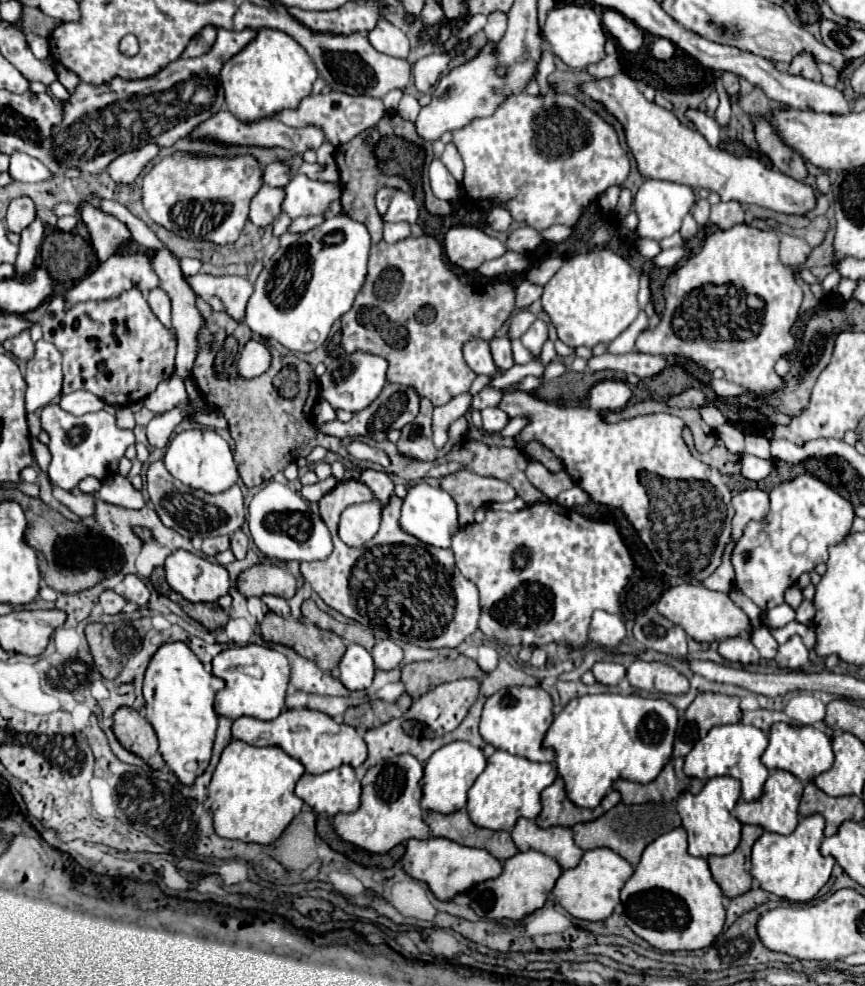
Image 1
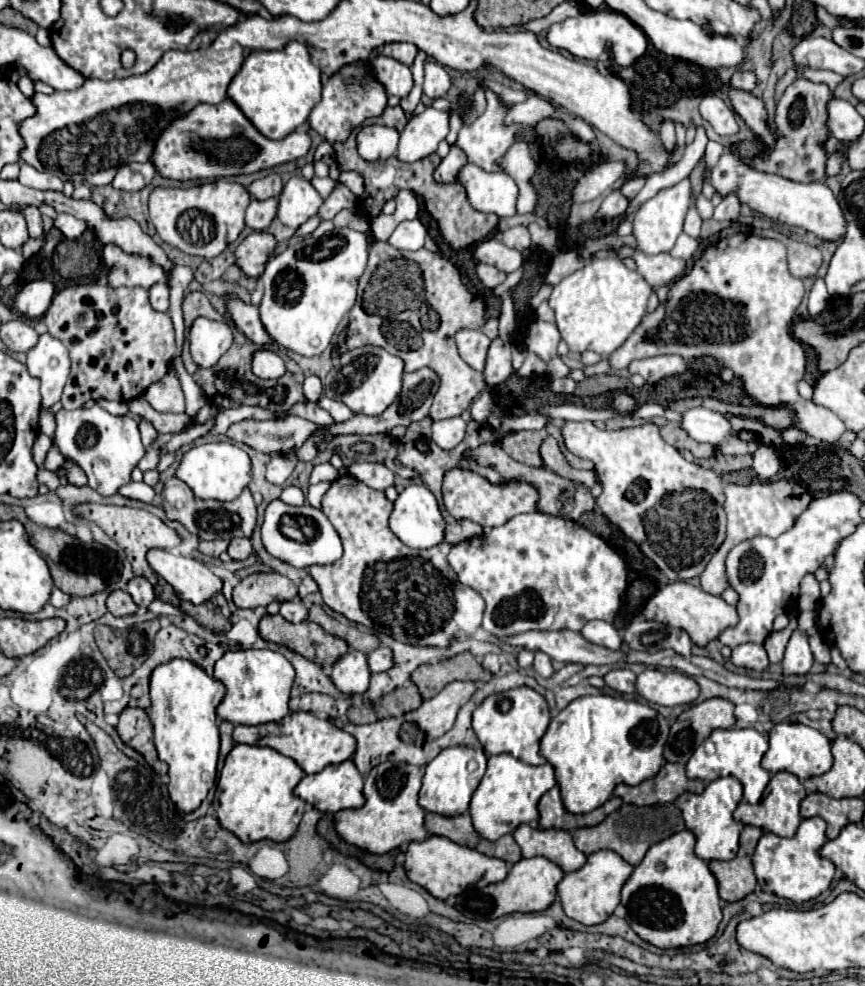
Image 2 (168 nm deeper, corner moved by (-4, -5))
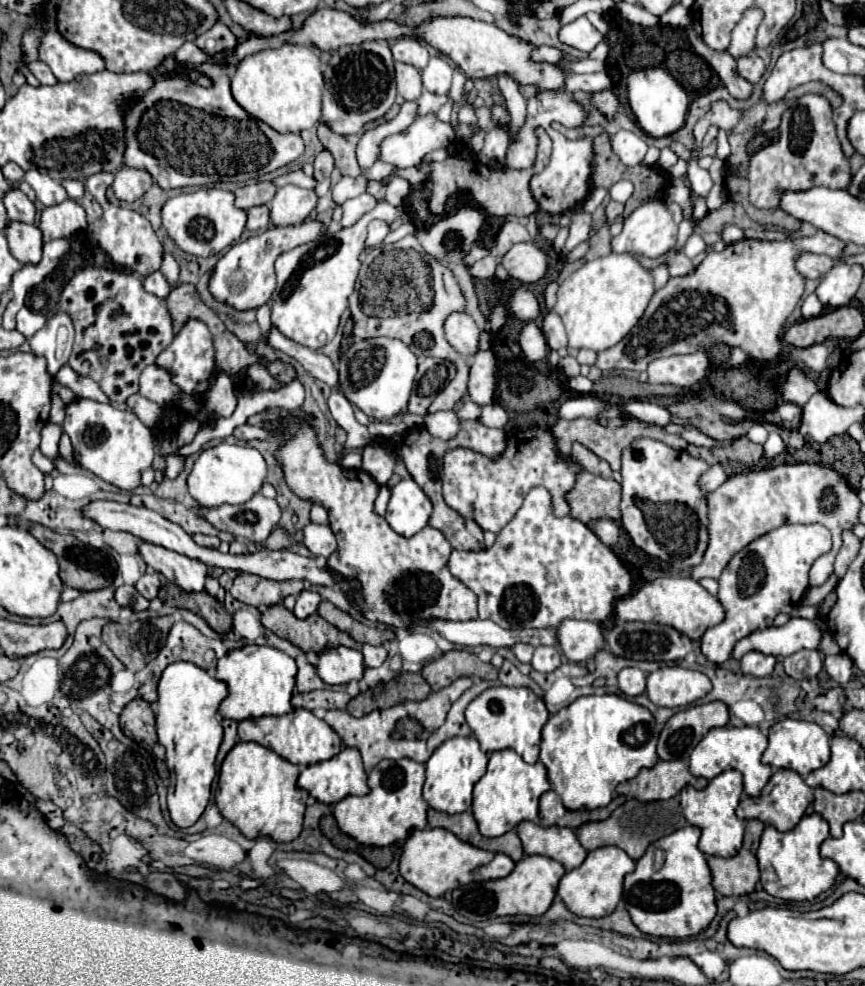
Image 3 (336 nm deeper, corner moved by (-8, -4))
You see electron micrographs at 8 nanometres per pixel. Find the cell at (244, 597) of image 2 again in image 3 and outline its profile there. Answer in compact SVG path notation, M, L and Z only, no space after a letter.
M240 573L230 589L232 597L244 605L272 607L288 595L300 595L304 591L304 581L272 581L250 573Z

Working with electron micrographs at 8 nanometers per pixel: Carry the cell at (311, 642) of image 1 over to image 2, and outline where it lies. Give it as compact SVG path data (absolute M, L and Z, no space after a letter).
M266 614L260 620L260 636L268 642L276 642L290 648L324 668L332 666L340 656L348 652L348 644L342 638L328 634L318 624L310 620L292 624L280 614Z

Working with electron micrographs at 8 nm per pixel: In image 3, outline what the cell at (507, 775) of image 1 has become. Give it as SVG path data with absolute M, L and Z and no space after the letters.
M502 749L494 751L488 761L486 775L474 785L472 811L484 837L500 837L512 831L520 821L538 819L538 799L542 793L552 789L548 781L548 769L538 761L528 765L516 751Z

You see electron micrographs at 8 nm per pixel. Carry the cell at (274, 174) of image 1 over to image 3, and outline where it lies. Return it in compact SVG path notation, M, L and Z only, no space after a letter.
M258 181L258 183L244 185L244 187L240 187L240 189L234 191L234 195L236 195L236 207L250 209L254 205L268 205L274 199L276 189L278 187L272 181Z

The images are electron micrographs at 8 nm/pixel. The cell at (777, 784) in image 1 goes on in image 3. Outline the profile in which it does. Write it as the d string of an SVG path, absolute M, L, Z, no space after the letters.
M778 769L770 777L770 781L766 783L766 787L762 789L762 793L758 797L746 797L744 799L744 795L742 795L736 815L740 819L744 819L744 817L746 819L760 819L762 823L772 825L772 827L776 827L778 831L784 833L784 831L792 831L800 823L800 819L802 819L806 807L812 803L812 799L814 799L812 789L802 781L802 777L796 771Z

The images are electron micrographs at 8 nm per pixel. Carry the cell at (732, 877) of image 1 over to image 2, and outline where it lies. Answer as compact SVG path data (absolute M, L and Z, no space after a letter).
M744 826L738 854L728 862L720 862L720 860L708 862L708 868L716 876L718 894L722 900L726 902L742 900L756 888L756 876L752 870L752 852L760 836L762 836L762 828Z

